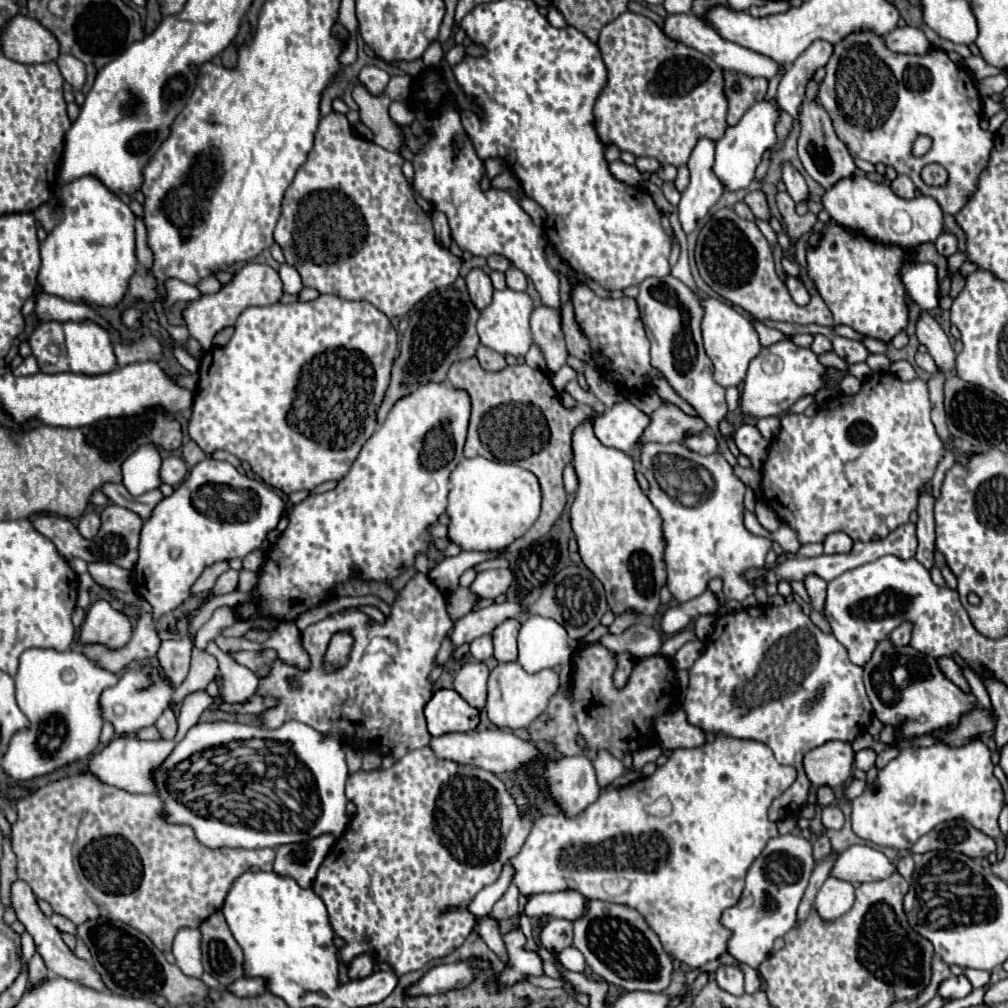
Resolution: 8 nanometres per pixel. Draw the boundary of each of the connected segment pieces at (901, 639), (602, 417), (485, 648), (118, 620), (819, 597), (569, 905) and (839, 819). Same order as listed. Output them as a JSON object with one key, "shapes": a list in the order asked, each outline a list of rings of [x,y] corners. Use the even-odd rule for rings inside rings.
{"shapes":[[[[905,620],[905,622],[901,622],[893,632],[891,632],[891,642],[895,644],[895,646],[905,646],[905,644],[909,644],[909,640],[911,640],[911,630],[913,630],[913,622],[909,622],[909,620]]],[[[629,400],[617,402],[607,412],[593,416],[595,436],[605,446],[617,448],[627,454],[635,448],[635,442],[647,424],[649,424],[647,414],[643,414]]],[[[481,636],[477,640],[471,642],[471,648],[469,648],[471,656],[479,662],[485,662],[487,658],[493,656],[493,644],[491,644],[491,636]]],[[[97,600],[85,618],[79,632],[79,644],[103,644],[109,650],[121,650],[131,638],[131,622],[119,610],[113,610],[107,600]]],[[[809,574],[809,576],[805,576],[803,584],[805,584],[805,588],[807,588],[809,596],[811,596],[813,608],[821,612],[821,610],[823,610],[823,602],[825,602],[825,588],[827,588],[827,582],[825,582],[821,576],[817,576],[817,574]]],[[[563,890],[553,894],[533,894],[525,904],[525,914],[529,918],[535,916],[555,916],[577,920],[581,910],[585,910],[585,898],[575,890]]],[[[835,804],[823,808],[821,820],[823,820],[823,826],[825,826],[827,830],[841,830],[843,824],[845,824],[845,816],[843,816],[843,812],[839,810],[839,806],[835,806]]]]}

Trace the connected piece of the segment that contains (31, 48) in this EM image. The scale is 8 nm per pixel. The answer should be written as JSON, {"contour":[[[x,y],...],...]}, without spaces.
{"contour":[[[19,14],[5,28],[3,52],[21,64],[45,64],[57,60],[59,42],[41,22]]]}

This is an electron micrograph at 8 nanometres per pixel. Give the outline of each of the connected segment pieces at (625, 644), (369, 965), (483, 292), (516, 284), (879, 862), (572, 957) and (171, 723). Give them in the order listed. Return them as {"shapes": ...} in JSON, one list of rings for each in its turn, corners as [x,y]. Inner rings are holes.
{"shapes":[[[[635,622],[623,634],[619,634],[619,636],[605,634],[599,642],[605,648],[613,650],[615,654],[627,652],[635,658],[645,658],[645,656],[659,654],[661,646],[663,646],[663,634],[659,630],[655,630],[653,626],[645,626],[643,622]]],[[[361,954],[361,956],[353,958],[351,964],[347,966],[347,976],[351,980],[361,980],[373,972],[373,966],[375,966],[373,958],[369,954]]],[[[475,268],[475,270],[471,270],[467,274],[465,282],[467,282],[469,298],[475,304],[475,308],[485,310],[489,306],[489,302],[491,302],[491,296],[493,296],[493,286],[489,282],[489,276],[483,270]]],[[[507,268],[505,270],[505,278],[507,278],[507,286],[513,288],[513,290],[525,290],[527,288],[527,278],[517,268]]],[[[859,844],[849,846],[837,856],[829,876],[847,882],[873,882],[889,878],[889,874],[893,872],[895,864],[885,854],[871,846]]],[[[569,946],[569,948],[561,950],[559,954],[555,954],[555,962],[569,972],[585,972],[585,968],[587,968],[585,956],[575,946]]],[[[167,708],[163,712],[163,716],[155,722],[155,726],[159,728],[159,732],[161,732],[161,736],[165,740],[173,740],[175,738],[175,734],[177,734],[177,720],[175,720],[175,716],[171,716],[171,708]]]]}

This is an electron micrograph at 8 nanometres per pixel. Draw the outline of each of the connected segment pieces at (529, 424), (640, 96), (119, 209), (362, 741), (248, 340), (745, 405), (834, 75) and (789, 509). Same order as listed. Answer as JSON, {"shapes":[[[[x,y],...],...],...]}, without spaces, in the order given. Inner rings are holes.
{"shapes":[[[[469,358],[465,362],[455,362],[451,366],[447,382],[453,388],[465,390],[471,398],[471,420],[469,420],[469,434],[467,434],[467,442],[465,442],[465,458],[483,456],[487,460],[507,460],[507,462],[513,462],[521,468],[527,468],[529,472],[533,472],[539,478],[541,494],[543,494],[541,514],[539,514],[537,522],[531,526],[531,530],[527,530],[525,536],[517,538],[519,540],[519,550],[521,550],[521,546],[529,546],[529,542],[535,542],[541,536],[545,536],[551,530],[551,526],[555,524],[555,520],[561,516],[561,512],[567,504],[567,494],[565,494],[565,488],[561,484],[561,474],[563,474],[563,468],[569,462],[573,462],[571,438],[573,438],[575,428],[589,420],[589,414],[593,410],[585,404],[579,404],[573,410],[565,410],[561,406],[561,400],[559,400],[555,388],[551,386],[551,380],[541,370],[533,370],[527,364],[507,366],[505,370],[499,370],[499,372],[487,372],[479,366],[477,358]],[[509,454],[529,454],[529,456],[513,460],[513,456],[509,456]]],[[[625,12],[609,22],[597,42],[603,62],[607,66],[607,86],[595,104],[597,132],[603,144],[615,144],[619,150],[633,152],[635,156],[657,158],[661,164],[681,166],[701,138],[717,140],[727,126],[729,100],[725,96],[725,76],[717,62],[679,40],[669,38],[653,20]]],[[[85,176],[57,190],[63,200],[63,210],[59,224],[47,234],[41,242],[41,270],[37,284],[63,300],[69,302],[85,302],[85,304],[103,304],[107,308],[115,308],[129,290],[129,280],[137,272],[137,256],[135,256],[135,214],[131,208],[107,190],[97,178]]],[[[417,574],[399,592],[397,602],[391,606],[391,618],[387,618],[385,624],[371,622],[357,610],[343,610],[311,624],[301,636],[301,644],[309,654],[311,666],[301,670],[277,658],[271,662],[269,674],[259,676],[257,694],[263,698],[271,696],[277,702],[259,714],[259,722],[265,728],[279,728],[289,720],[297,720],[309,724],[323,736],[335,736],[345,742],[359,744],[363,750],[381,750],[381,756],[391,756],[393,760],[401,760],[407,752],[427,746],[431,734],[427,730],[423,710],[433,696],[431,670],[435,668],[441,640],[451,628],[445,602],[445,594],[441,594],[425,574]],[[337,630],[349,630],[355,636],[355,644],[347,666],[335,674],[327,674],[321,666],[323,650]],[[375,636],[397,640],[397,654],[389,664],[385,654],[379,658],[379,664],[373,656],[365,654],[365,646]],[[287,676],[295,676],[301,688],[293,690]]],[[[321,294],[311,302],[293,302],[293,304],[273,304],[273,306],[253,306],[241,312],[235,322],[235,334],[227,346],[213,346],[201,358],[199,366],[199,388],[193,400],[193,416],[189,420],[189,436],[191,440],[205,452],[211,454],[215,450],[225,450],[239,460],[247,460],[251,470],[261,476],[267,486],[281,490],[283,494],[291,494],[297,490],[311,490],[329,480],[341,480],[353,460],[357,458],[361,446],[371,438],[377,426],[377,408],[385,396],[389,386],[391,364],[397,354],[397,332],[389,318],[377,310],[371,302],[359,300],[343,300],[333,294]]],[[[787,338],[769,348],[763,348],[759,356],[751,360],[741,394],[741,408],[755,418],[781,416],[799,398],[815,394],[819,388],[823,388],[825,382],[827,382],[827,366],[823,366],[809,348],[799,348]]],[[[871,30],[851,32],[841,42],[835,44],[831,60],[827,62],[827,74],[821,82],[817,100],[829,112],[839,140],[849,148],[849,152],[853,156],[873,162],[873,164],[883,162],[883,164],[893,166],[897,170],[897,174],[907,174],[915,182],[915,186],[921,194],[929,194],[929,196],[937,198],[943,212],[957,214],[969,202],[969,198],[975,194],[975,190],[979,186],[979,176],[987,168],[989,158],[991,158],[993,134],[985,132],[979,126],[981,96],[977,92],[973,78],[967,74],[967,70],[963,70],[961,66],[951,62],[943,50],[933,48],[925,56],[897,54],[897,52],[891,52],[885,46],[885,40]],[[923,134],[933,140],[933,146],[923,158],[915,158],[911,154],[911,146],[913,146],[913,140]],[[933,162],[941,164],[947,170],[947,174],[949,174],[947,184],[927,186],[921,180],[923,166],[933,164]]],[[[871,374],[859,394],[855,396],[835,396],[831,402],[827,402],[825,406],[819,408],[819,412],[813,416],[813,418],[807,418],[805,414],[783,414],[781,416],[781,430],[777,434],[777,438],[771,442],[769,446],[769,456],[763,464],[763,480],[761,480],[761,490],[763,490],[763,498],[765,498],[765,504],[775,510],[775,514],[779,516],[779,520],[783,524],[789,524],[797,536],[799,536],[799,542],[801,544],[807,544],[807,542],[823,542],[827,538],[827,534],[831,532],[837,532],[837,530],[843,530],[847,532],[853,540],[861,538],[861,540],[873,540],[873,538],[883,538],[885,534],[893,532],[897,526],[909,522],[909,514],[917,508],[917,502],[919,502],[919,496],[923,494],[925,486],[931,482],[943,454],[945,454],[945,448],[941,444],[941,440],[937,438],[937,432],[933,428],[933,422],[931,422],[931,404],[929,404],[929,392],[927,392],[927,384],[923,380],[911,380],[911,382],[903,382],[899,380],[895,374]]]]}

